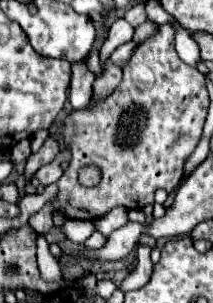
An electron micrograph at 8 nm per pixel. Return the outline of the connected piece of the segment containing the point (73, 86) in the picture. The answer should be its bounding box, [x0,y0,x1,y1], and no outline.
[70,60,96,110]

